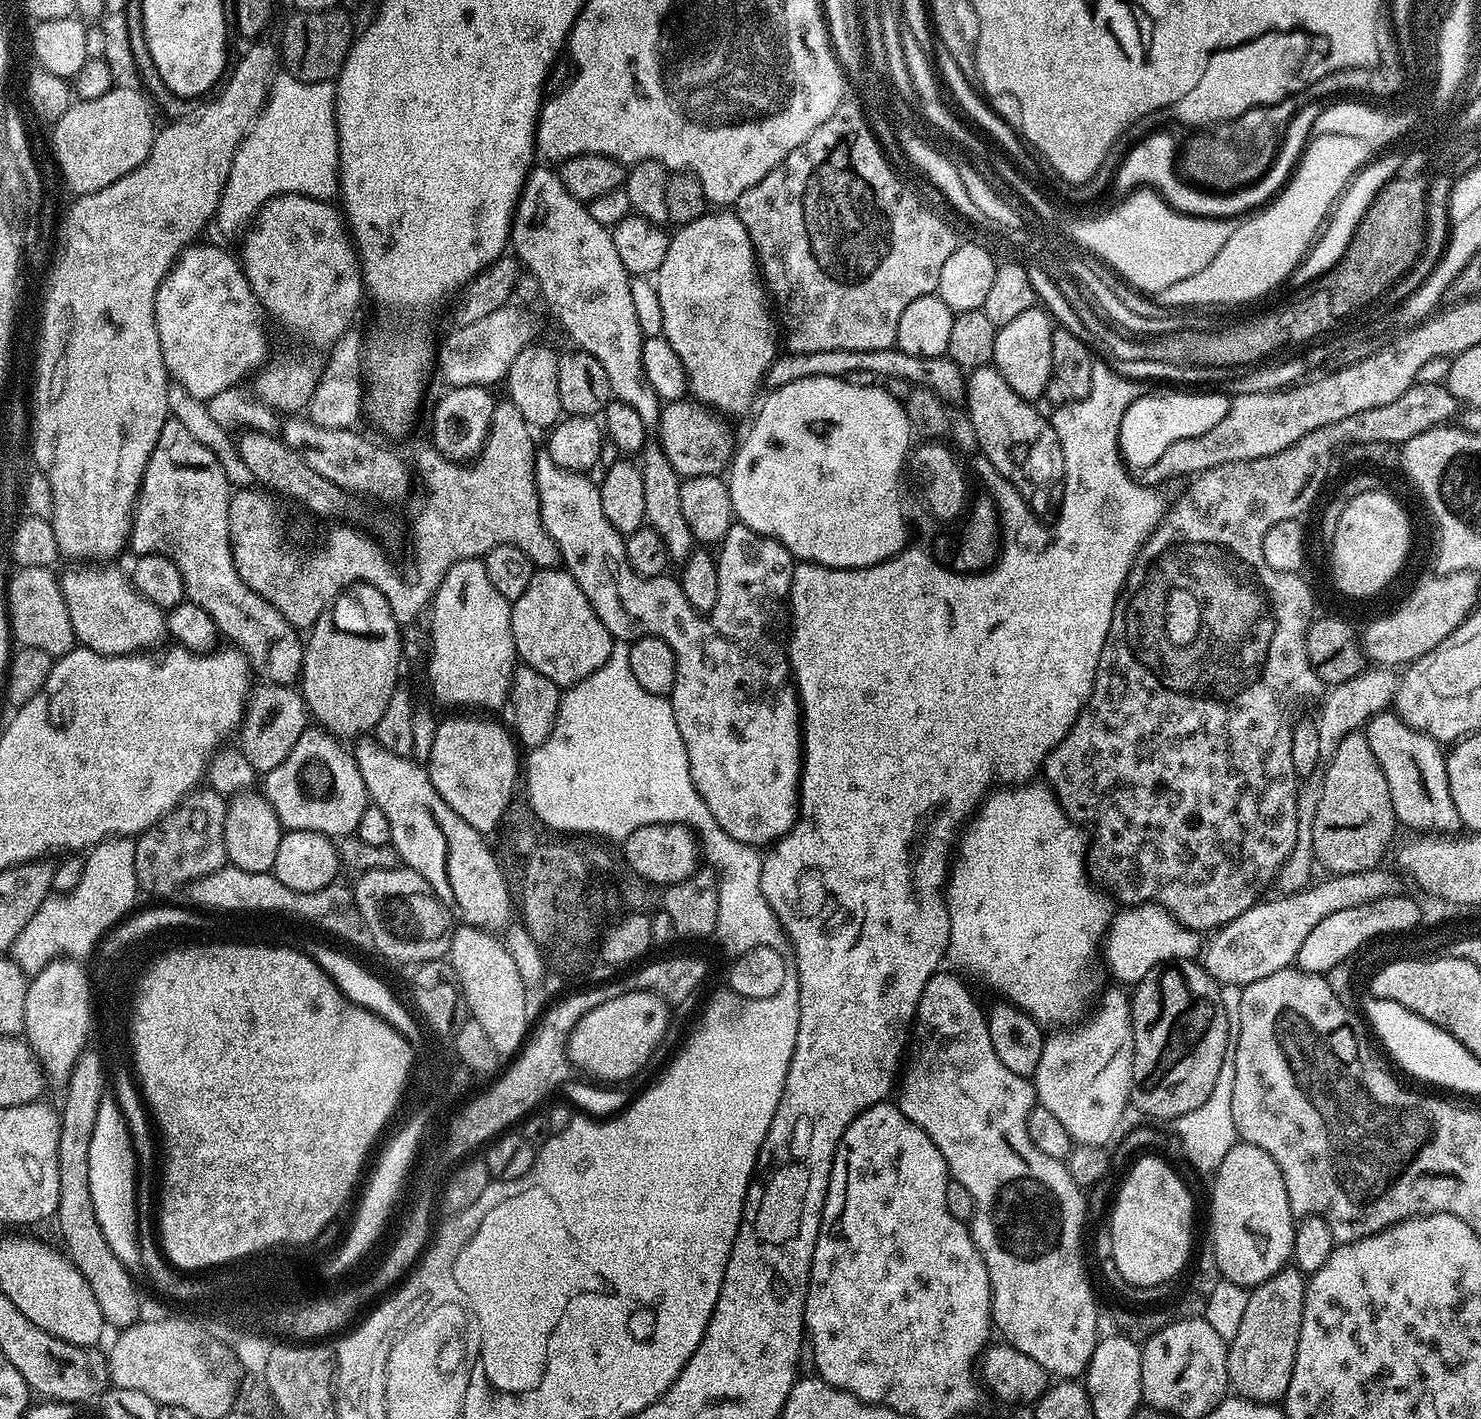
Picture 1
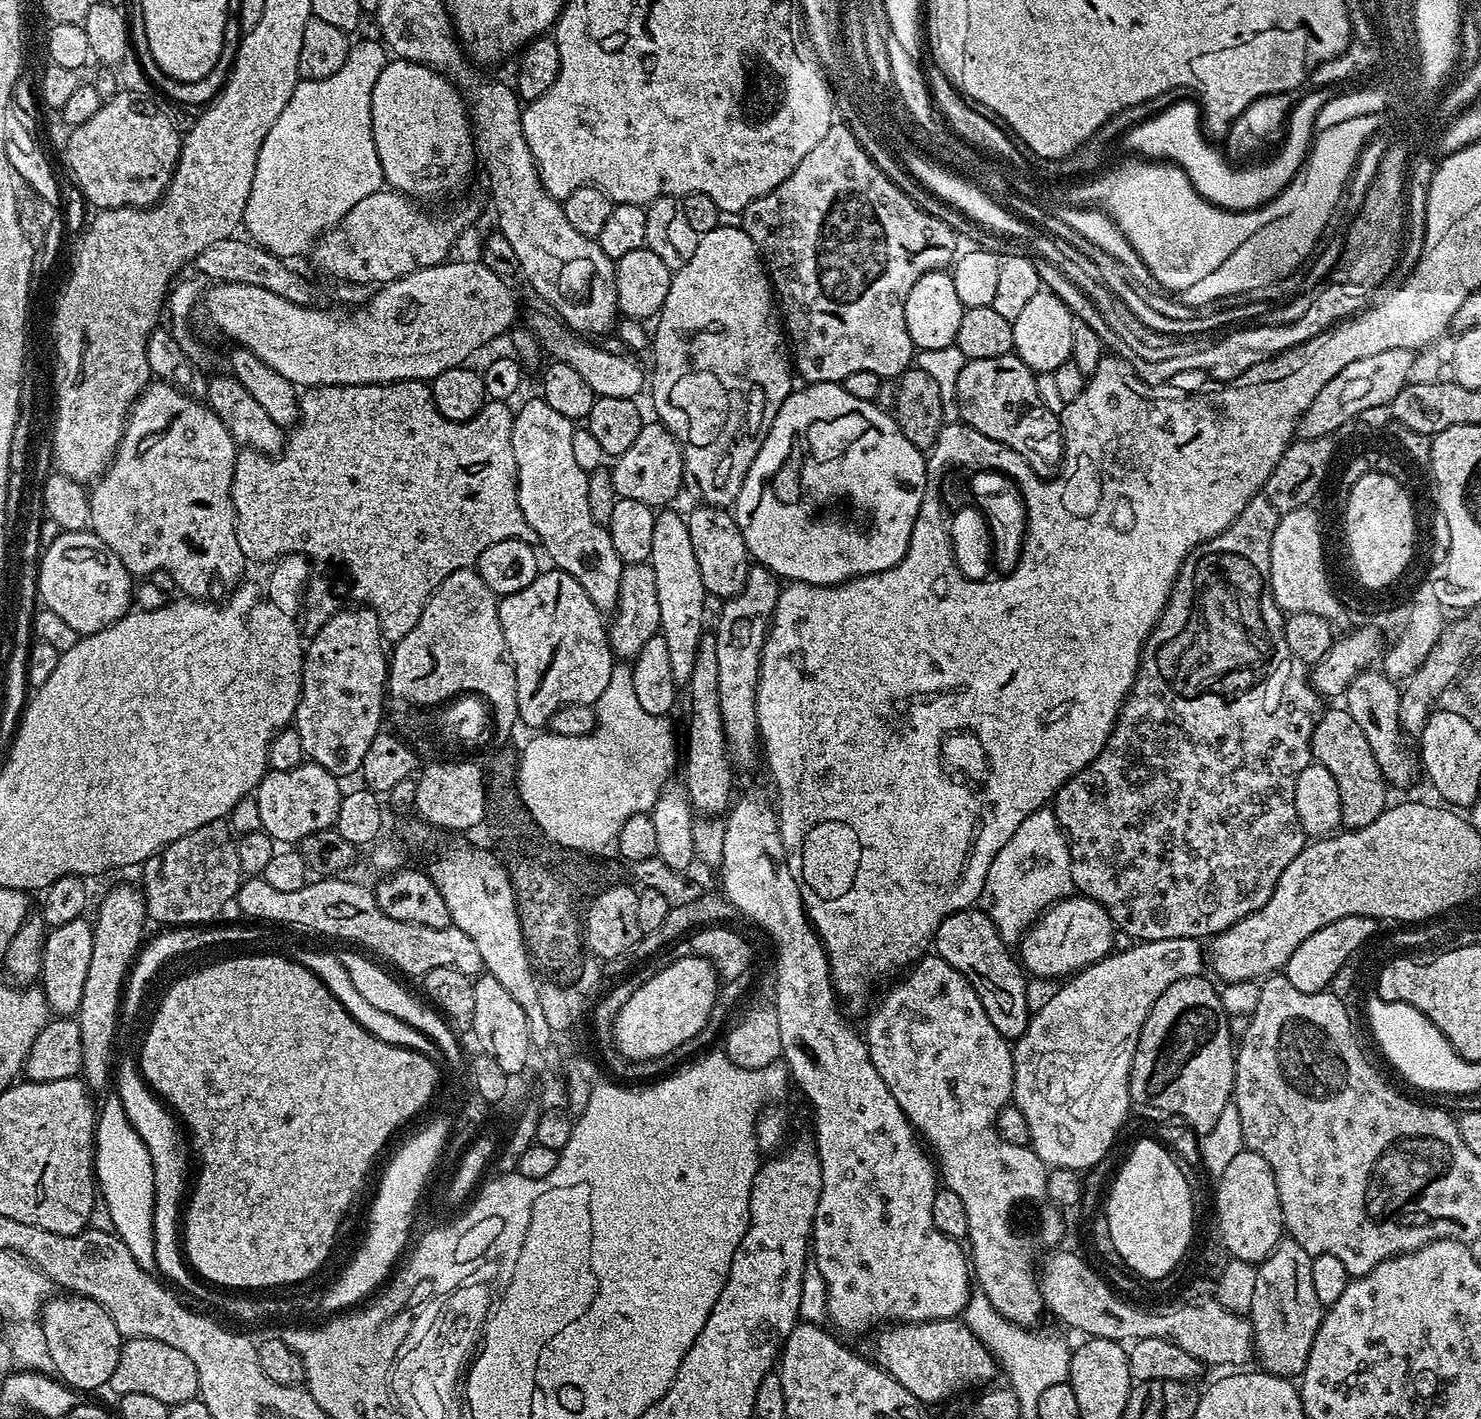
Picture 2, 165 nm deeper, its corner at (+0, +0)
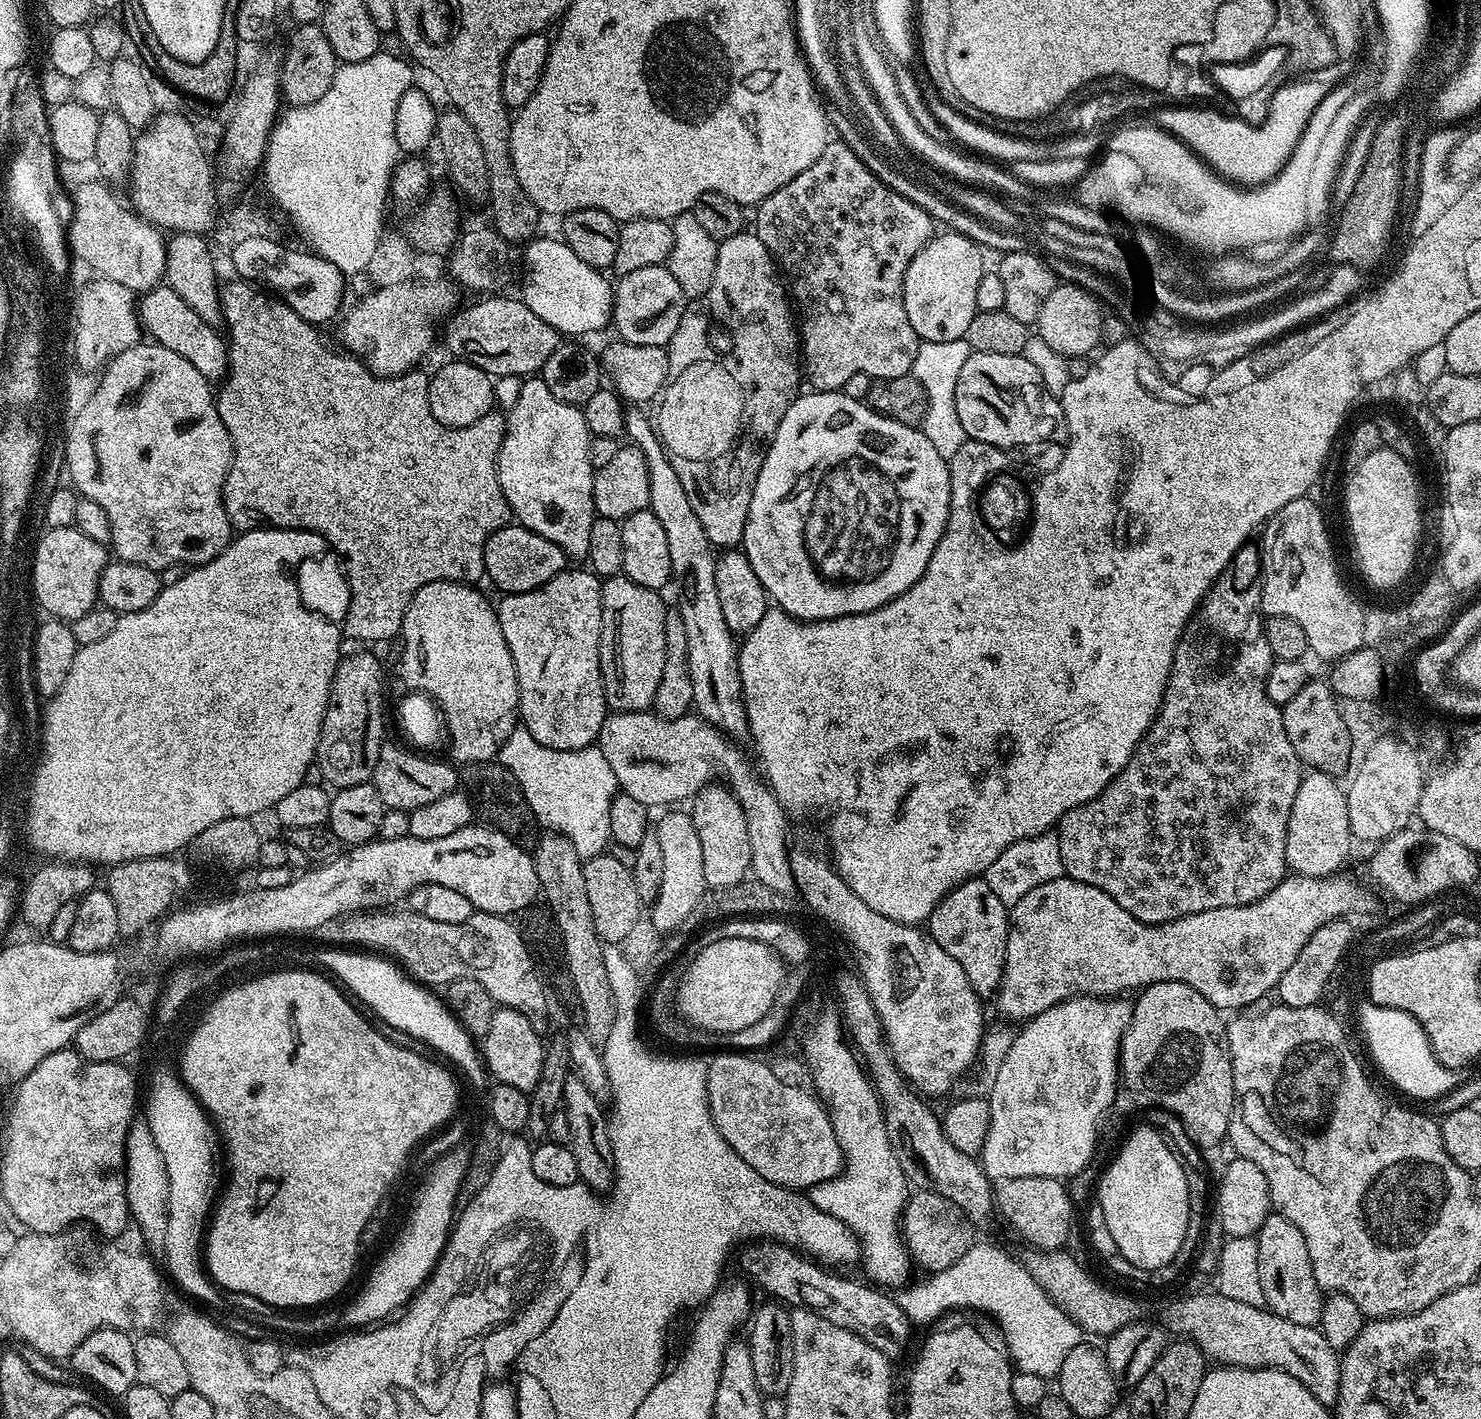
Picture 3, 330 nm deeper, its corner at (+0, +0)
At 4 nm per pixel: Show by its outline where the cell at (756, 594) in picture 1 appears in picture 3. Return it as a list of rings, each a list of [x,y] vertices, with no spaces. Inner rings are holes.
[[[528,378],[523,381],[520,393],[512,404],[504,426],[504,441],[500,444],[500,453],[496,469],[502,494],[506,498],[511,515],[523,528],[534,534],[542,534],[563,550],[565,557],[572,562],[580,562],[590,550],[590,526],[596,521],[594,506],[594,469],[590,462],[590,442],[593,435],[588,431],[583,407],[562,402],[554,398],[550,386],[542,378]]]

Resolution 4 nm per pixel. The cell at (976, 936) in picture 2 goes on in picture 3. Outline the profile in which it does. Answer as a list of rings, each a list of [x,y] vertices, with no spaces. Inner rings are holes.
[[[982,878],[967,880],[959,884],[950,894],[946,894],[938,902],[938,906],[927,918],[926,931],[929,936],[966,970],[966,978],[970,978],[970,986],[974,986],[977,996],[981,998],[995,997],[1000,980],[1004,977],[1006,962],[1006,942],[1008,941],[1009,909],[990,890],[990,886]]]

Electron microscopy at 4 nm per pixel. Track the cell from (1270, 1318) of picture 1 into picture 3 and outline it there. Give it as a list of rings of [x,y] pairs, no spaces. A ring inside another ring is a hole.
[[[1270,1214],[1262,1222],[1254,1239],[1258,1246],[1258,1278],[1262,1278],[1262,1292],[1267,1307],[1290,1322],[1317,1327],[1322,1318],[1324,1296],[1310,1266],[1310,1250],[1306,1250],[1306,1238],[1302,1238],[1302,1230],[1298,1230],[1290,1218]]]

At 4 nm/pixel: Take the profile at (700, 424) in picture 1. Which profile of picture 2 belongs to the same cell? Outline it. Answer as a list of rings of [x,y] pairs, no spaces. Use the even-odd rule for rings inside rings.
[[[645,422],[642,430],[638,430],[638,438],[622,455],[615,457],[611,465],[612,485],[619,498],[634,498],[634,502],[646,502],[653,510],[663,509],[684,488],[684,456],[680,453],[680,443],[672,437],[670,430],[666,430],[659,422]]]

